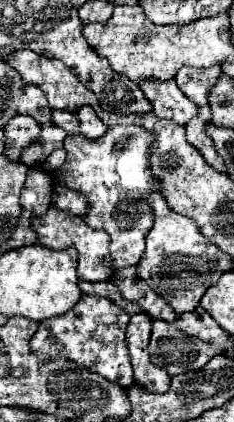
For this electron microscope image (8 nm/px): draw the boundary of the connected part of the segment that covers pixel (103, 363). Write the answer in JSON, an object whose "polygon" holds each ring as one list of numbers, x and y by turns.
{"polygon":[[82,296,70,312,40,322,40,328,30,338,30,352,38,360,46,358,72,360,78,366,84,366,86,370,96,372,106,380,118,382,120,386,128,388,134,382,130,358,126,354,126,340,124,340,128,320,130,316,110,300,100,296]]}

